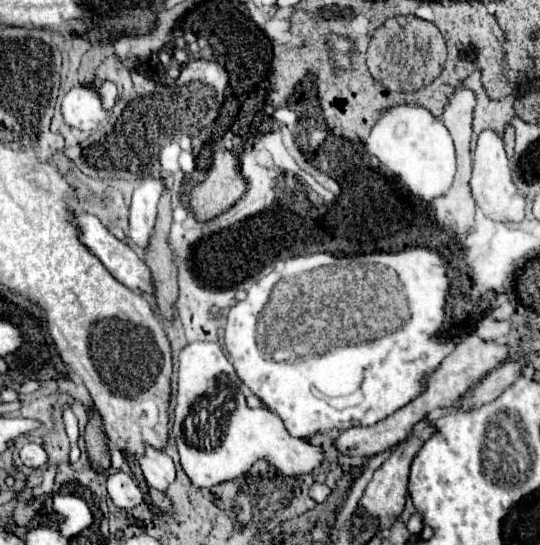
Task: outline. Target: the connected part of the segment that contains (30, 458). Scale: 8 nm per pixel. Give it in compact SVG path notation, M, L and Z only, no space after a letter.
M27 443L27 445L23 445L19 449L19 457L21 457L23 465L27 465L31 469L43 467L45 461L47 461L47 453L45 453L45 449L39 443Z

